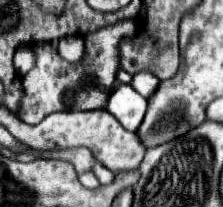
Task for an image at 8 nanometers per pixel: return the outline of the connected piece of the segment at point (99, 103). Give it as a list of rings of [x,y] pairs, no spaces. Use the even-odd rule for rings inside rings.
[[[122,20],[120,24],[114,24],[112,28],[104,28],[100,32],[88,34],[86,40],[86,52],[84,62],[70,64],[58,56],[50,43],[38,43],[34,48],[36,54],[36,66],[30,70],[22,84],[24,84],[24,98],[20,104],[20,120],[26,124],[38,124],[42,122],[48,112],[60,112],[60,110],[98,110],[104,108],[108,102],[108,96],[112,92],[112,86],[116,82],[116,74],[120,70],[120,40],[134,38],[136,36],[136,22],[134,20]]]

